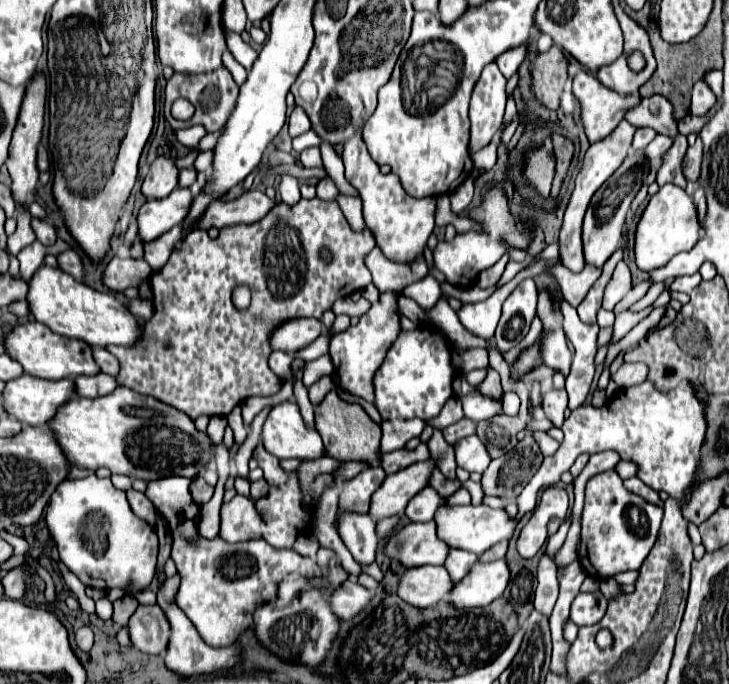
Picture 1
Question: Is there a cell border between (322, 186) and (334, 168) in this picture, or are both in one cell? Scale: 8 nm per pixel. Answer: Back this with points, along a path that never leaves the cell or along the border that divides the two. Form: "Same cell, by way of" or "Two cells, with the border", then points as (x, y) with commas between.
Two cells, with the border (325, 174), (326, 176), (329, 176), (331, 177), (331, 179), (333, 179), (335, 185), (337, 185), (337, 189), (339, 189), (340, 192)

